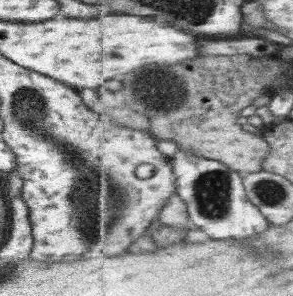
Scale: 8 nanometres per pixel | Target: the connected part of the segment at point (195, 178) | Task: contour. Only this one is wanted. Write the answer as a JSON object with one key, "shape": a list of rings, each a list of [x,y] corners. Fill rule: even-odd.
{"shape":[[[180,149],[174,156],[178,177],[178,193],[187,202],[192,221],[203,227],[213,239],[249,239],[265,233],[271,223],[250,200],[245,178],[225,162],[203,157],[189,149]]]}

